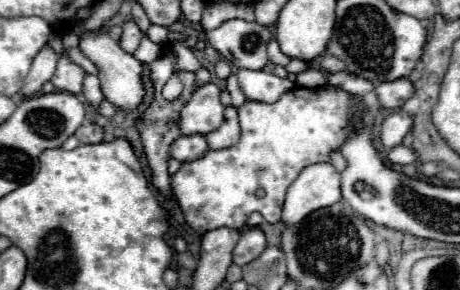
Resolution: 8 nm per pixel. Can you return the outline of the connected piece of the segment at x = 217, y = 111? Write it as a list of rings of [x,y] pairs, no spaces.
[[[205,84],[197,88],[191,100],[181,110],[181,132],[185,136],[201,134],[207,136],[209,132],[217,130],[223,124],[223,104],[219,102],[219,86]]]

